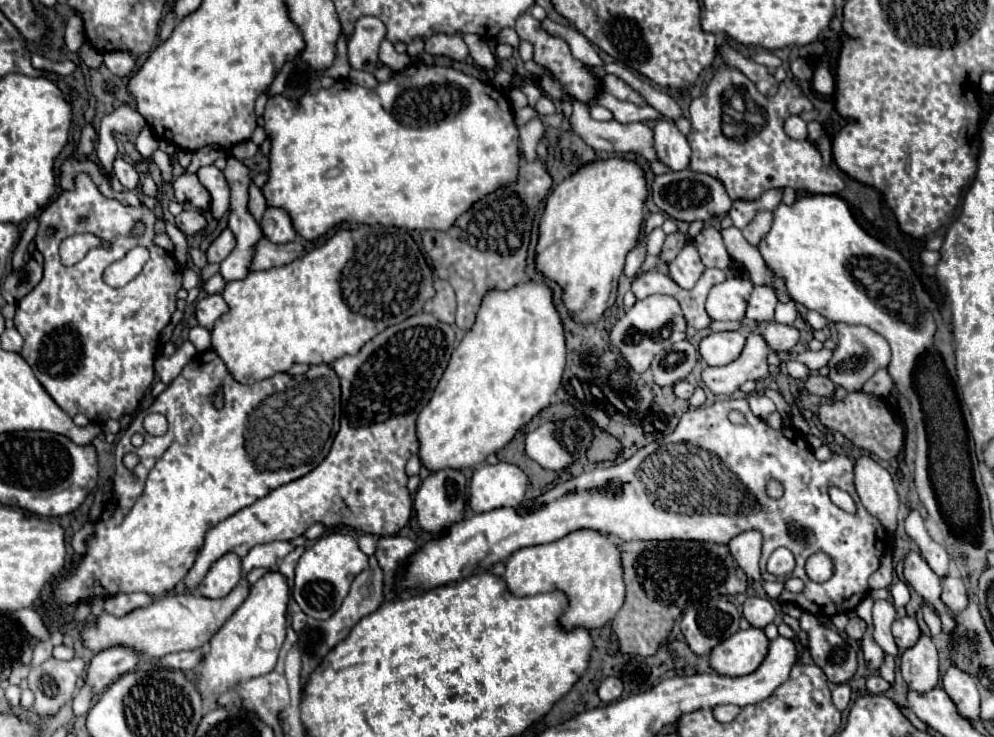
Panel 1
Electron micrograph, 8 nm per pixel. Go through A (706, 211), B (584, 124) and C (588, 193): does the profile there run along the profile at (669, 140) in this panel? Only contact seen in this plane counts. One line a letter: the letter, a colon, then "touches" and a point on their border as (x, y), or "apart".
A: touches (678, 171)
B: touches (655, 150)
C: apart

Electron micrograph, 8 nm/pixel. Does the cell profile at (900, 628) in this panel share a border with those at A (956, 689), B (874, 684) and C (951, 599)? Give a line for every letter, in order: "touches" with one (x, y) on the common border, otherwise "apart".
A: apart
B: apart
C: apart

